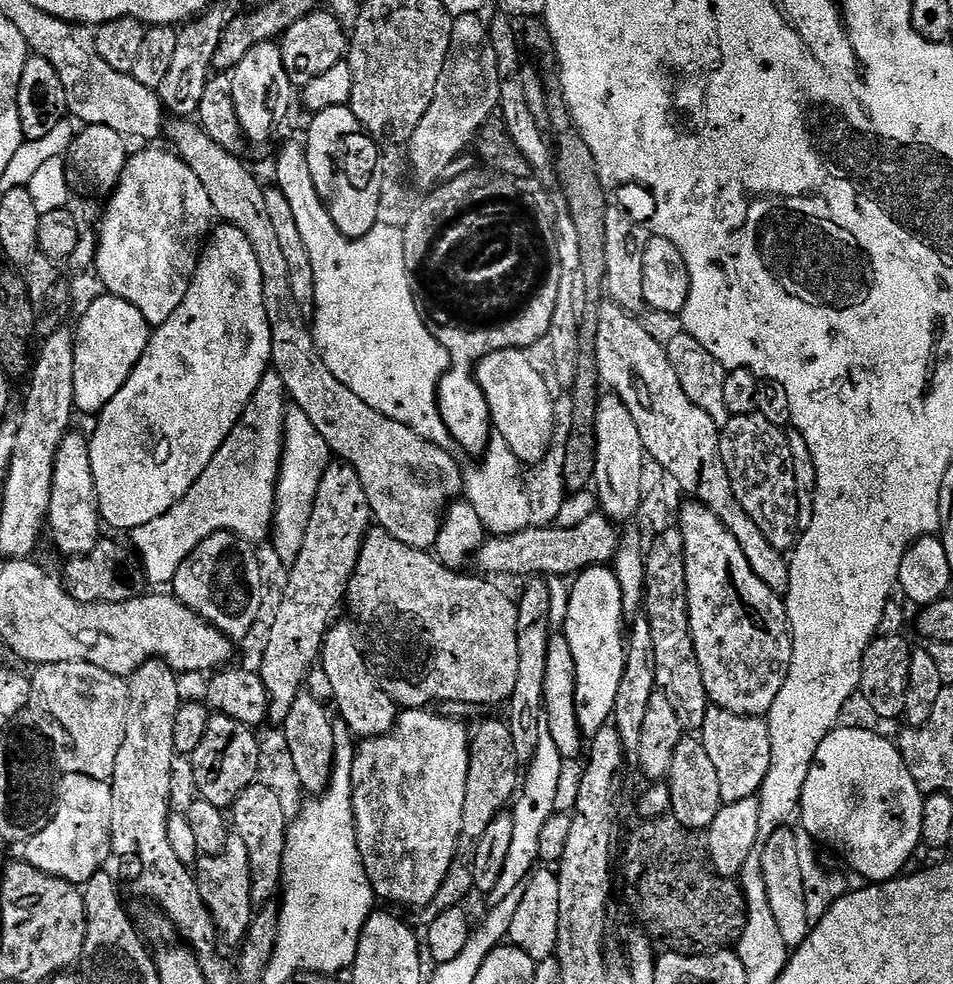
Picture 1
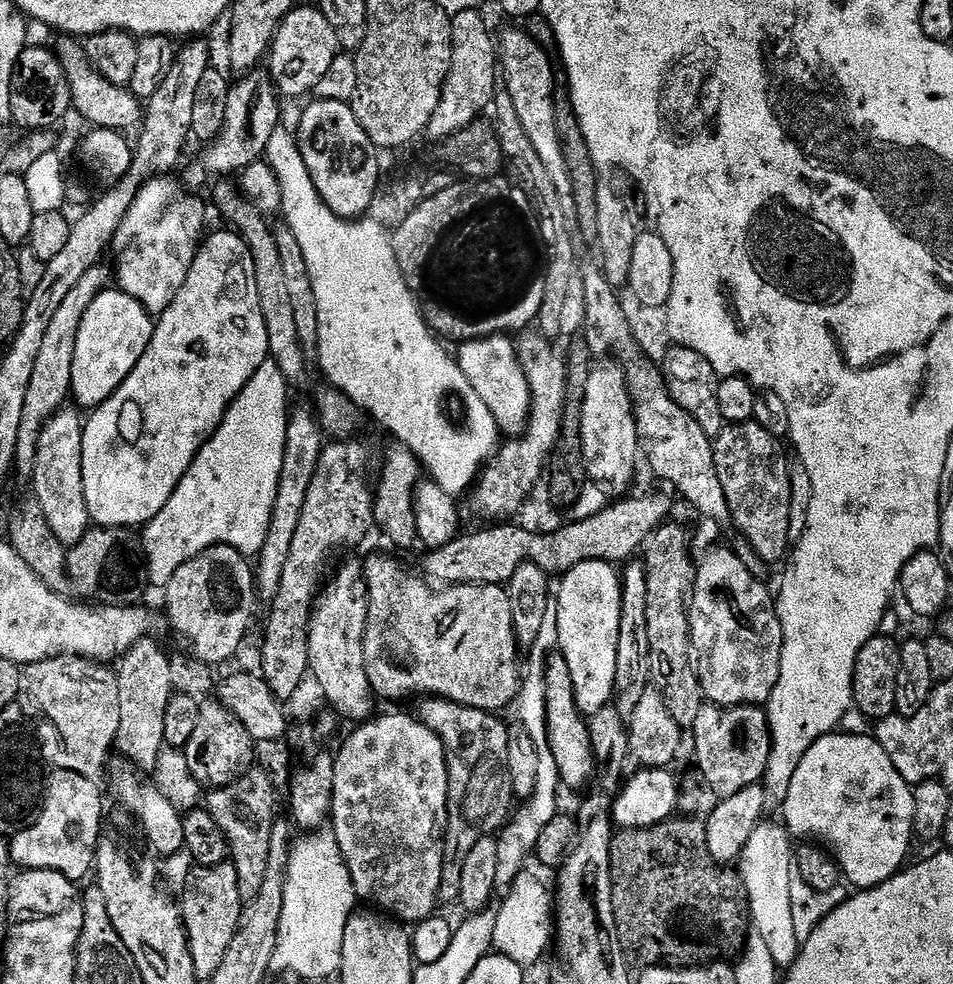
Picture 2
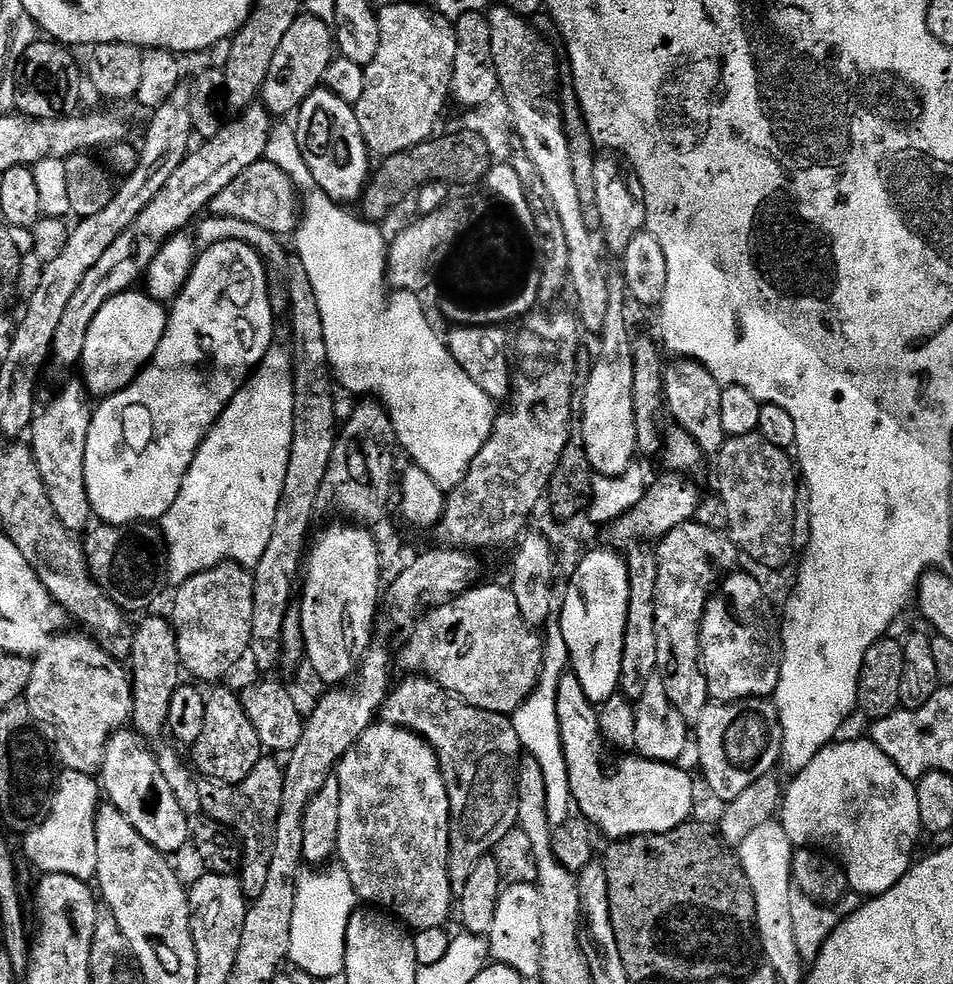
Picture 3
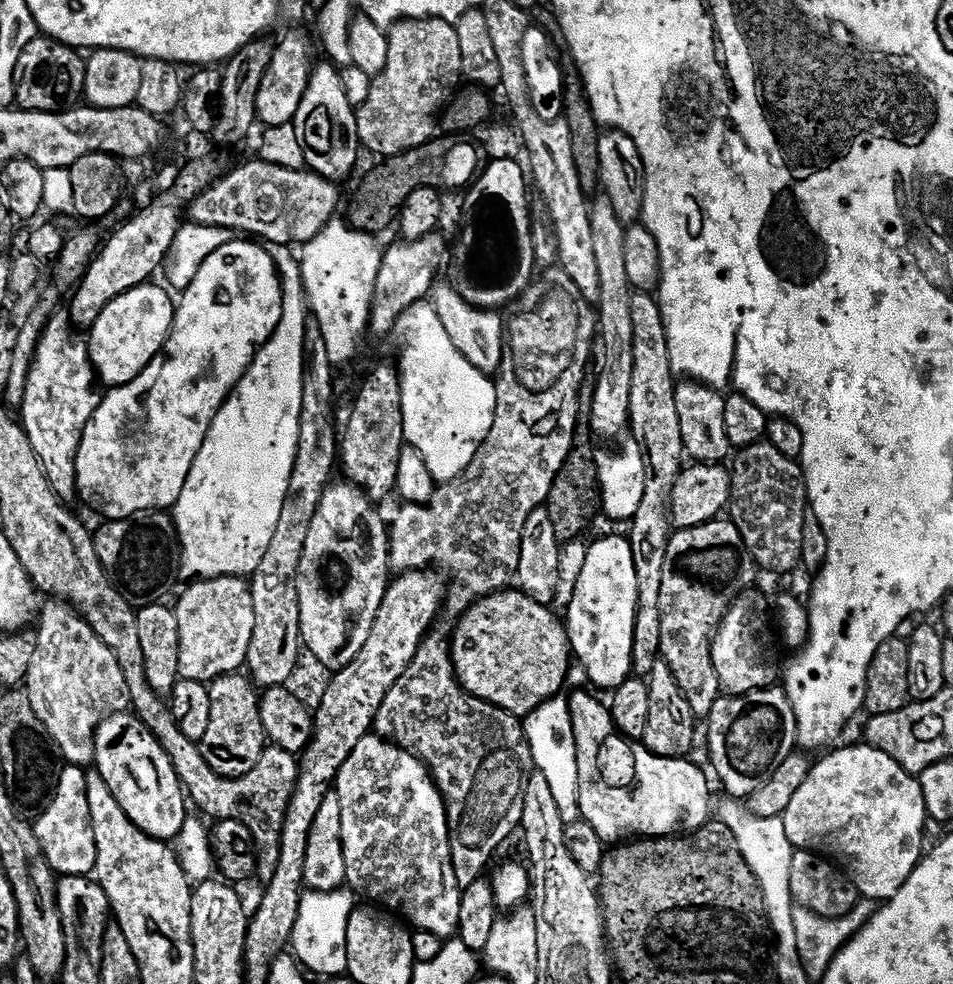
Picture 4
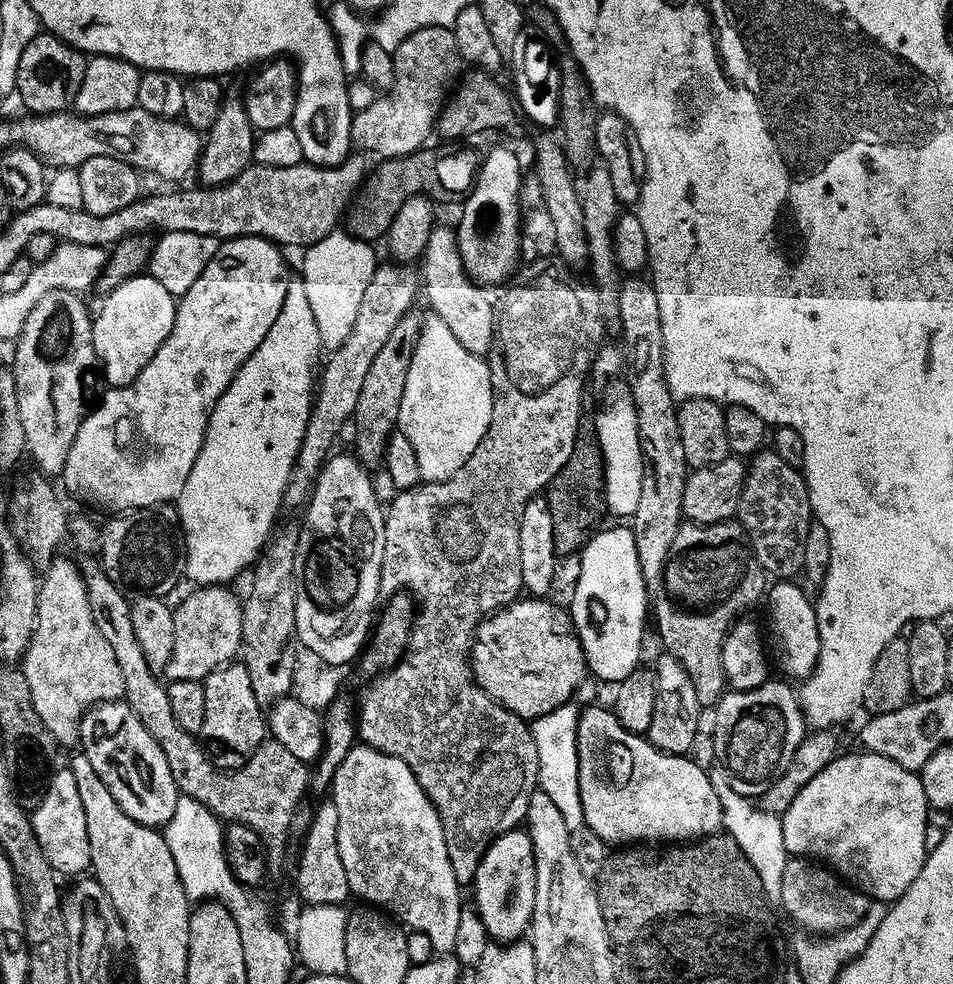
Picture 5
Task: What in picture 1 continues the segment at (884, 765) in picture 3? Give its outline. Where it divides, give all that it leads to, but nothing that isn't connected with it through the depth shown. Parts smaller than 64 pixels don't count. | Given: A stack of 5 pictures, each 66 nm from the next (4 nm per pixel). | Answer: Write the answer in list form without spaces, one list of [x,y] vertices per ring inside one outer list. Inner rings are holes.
[[[837,726],[822,738],[798,809],[798,821],[813,841],[821,840],[848,859],[848,864],[868,882],[897,879],[908,859],[921,847],[922,814],[925,797],[914,782],[899,747],[868,728]]]

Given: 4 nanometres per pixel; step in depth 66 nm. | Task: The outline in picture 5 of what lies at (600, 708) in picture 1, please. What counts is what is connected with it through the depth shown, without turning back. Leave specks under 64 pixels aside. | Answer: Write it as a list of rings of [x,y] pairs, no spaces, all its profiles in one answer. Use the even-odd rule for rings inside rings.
[[[631,529],[599,531],[579,557],[581,580],[570,607],[576,634],[593,677],[617,686],[641,667],[644,623],[650,620],[650,589],[644,585],[636,536]]]

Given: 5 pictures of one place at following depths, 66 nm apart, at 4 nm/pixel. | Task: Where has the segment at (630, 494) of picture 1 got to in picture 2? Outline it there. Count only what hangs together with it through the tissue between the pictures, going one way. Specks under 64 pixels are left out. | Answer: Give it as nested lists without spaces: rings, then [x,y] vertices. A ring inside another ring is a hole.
[[[619,363],[593,367],[584,403],[579,405],[578,412],[579,445],[584,448],[583,463],[592,464],[591,479],[593,476],[601,484],[597,485],[609,493],[627,493],[624,491],[632,488],[636,479],[636,463],[642,456],[642,441],[640,431],[636,429],[636,411],[632,408],[632,396],[628,393],[628,380]]]

